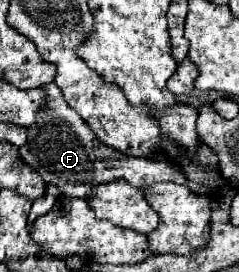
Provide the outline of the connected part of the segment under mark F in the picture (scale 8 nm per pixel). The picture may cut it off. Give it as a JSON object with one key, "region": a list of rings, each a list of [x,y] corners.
{"region":[[[54,82],[42,86],[48,94],[46,106],[38,112],[36,124],[30,126],[28,142],[20,148],[20,158],[38,170],[46,184],[58,188],[62,196],[68,198],[86,198],[90,194],[90,184],[102,184],[112,180],[126,180],[134,188],[150,188],[152,182],[176,182],[186,184],[186,176],[180,168],[164,162],[164,160],[148,160],[148,158],[132,158],[110,146],[98,142],[92,130],[82,122],[76,110],[72,110],[62,98],[62,90]]]}

